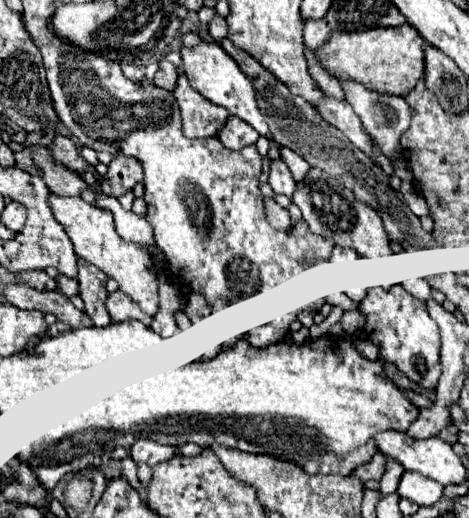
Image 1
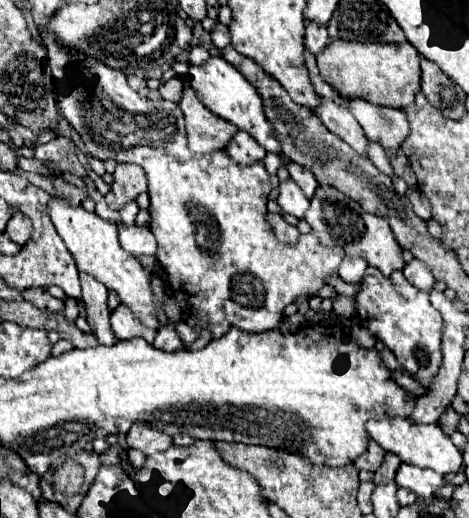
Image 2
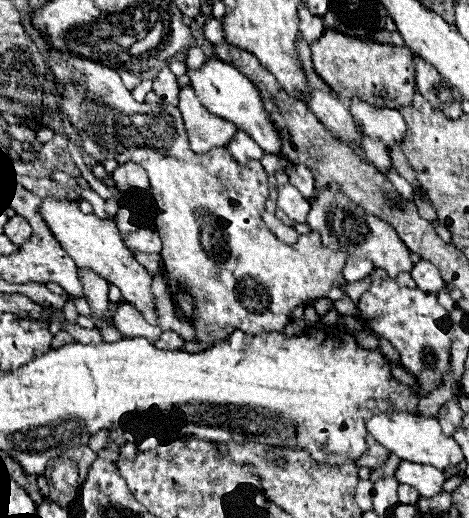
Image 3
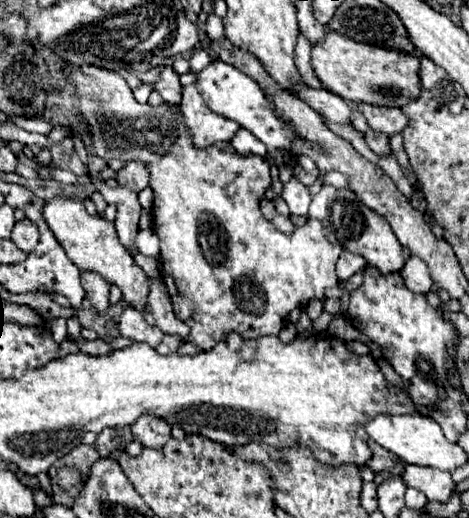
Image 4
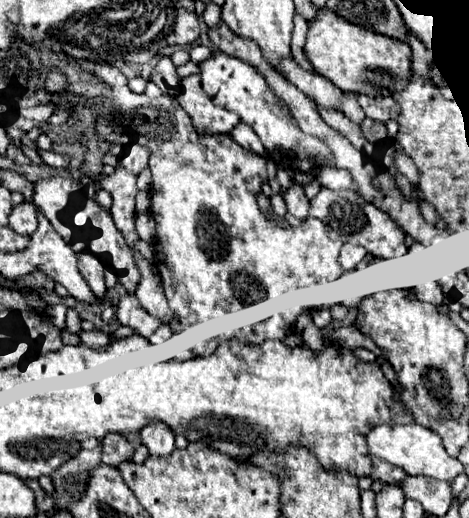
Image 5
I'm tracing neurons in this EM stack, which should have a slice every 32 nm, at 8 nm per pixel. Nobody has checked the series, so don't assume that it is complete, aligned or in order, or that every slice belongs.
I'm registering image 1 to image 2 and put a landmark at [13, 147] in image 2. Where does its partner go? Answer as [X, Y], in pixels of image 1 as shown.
[8, 141]

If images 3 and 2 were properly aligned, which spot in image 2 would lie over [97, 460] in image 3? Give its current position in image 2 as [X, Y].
[103, 462]

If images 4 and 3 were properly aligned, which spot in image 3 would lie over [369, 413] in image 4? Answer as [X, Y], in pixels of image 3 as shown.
[370, 409]

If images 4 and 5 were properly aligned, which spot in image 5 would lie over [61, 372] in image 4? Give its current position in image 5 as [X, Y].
[60, 363]

